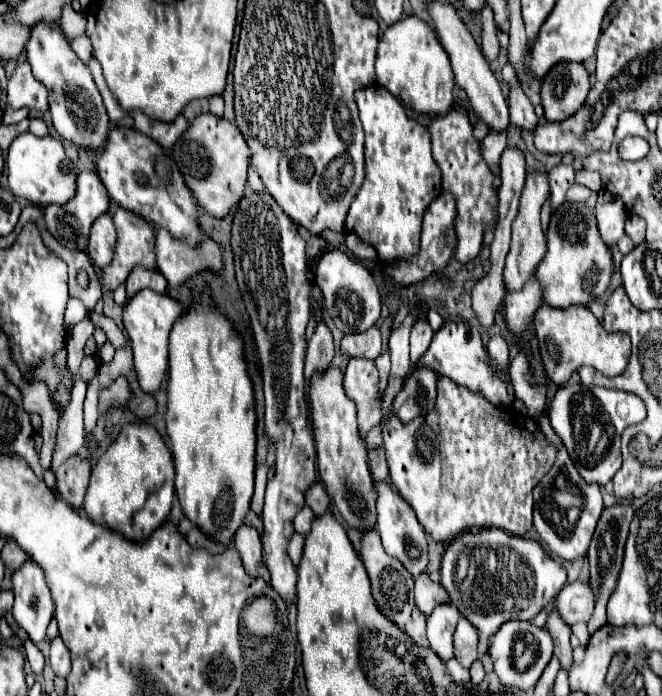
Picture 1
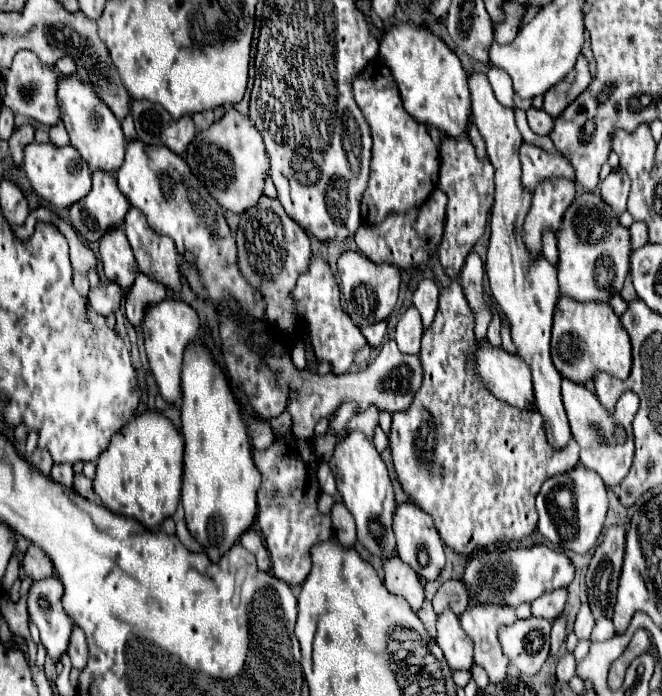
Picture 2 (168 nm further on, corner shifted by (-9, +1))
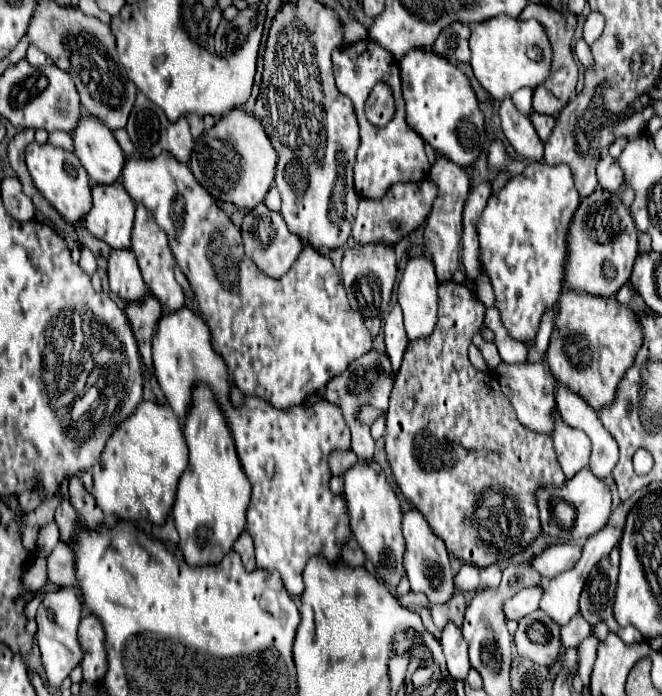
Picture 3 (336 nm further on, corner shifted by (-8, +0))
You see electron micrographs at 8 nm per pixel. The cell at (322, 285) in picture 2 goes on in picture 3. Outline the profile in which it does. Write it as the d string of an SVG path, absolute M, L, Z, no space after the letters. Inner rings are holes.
M169 153L155 159L131 157L123 167L123 187L131 199L143 203L161 225L169 225L169 247L191 285L197 311L211 327L213 349L225 359L233 383L243 393L261 397L271 405L277 405L277 409L291 409L371 351L373 339L363 325L363 317L351 309L329 255L305 245L283 277L275 279L265 275L251 257L247 257L239 227L233 225L217 201L199 185L199 181L195 181L191 169L175 161Z

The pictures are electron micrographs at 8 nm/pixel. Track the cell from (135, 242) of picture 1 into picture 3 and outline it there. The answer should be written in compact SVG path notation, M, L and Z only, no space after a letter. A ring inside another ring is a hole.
M141 203L137 205L137 213L135 213L131 251L135 253L135 257L139 261L139 269L143 273L143 279L145 279L151 295L155 299L159 299L159 303L167 311L179 311L185 305L185 293L183 293L181 285L175 281L175 275L173 275L173 253L169 249L167 235L163 233L163 229L155 223L155 219L147 213L147 209Z

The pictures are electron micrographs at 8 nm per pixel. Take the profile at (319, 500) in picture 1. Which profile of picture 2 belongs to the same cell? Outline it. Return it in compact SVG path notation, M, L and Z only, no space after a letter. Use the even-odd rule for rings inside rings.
M334 502L330 518L332 518L332 528L334 528L338 542L344 546L354 546L356 526L354 526L354 520L352 520L352 514L348 512L348 508L342 502Z

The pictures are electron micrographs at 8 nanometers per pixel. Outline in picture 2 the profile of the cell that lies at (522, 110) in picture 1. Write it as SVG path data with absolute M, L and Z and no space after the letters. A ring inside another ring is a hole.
M528 108L526 110L528 114L528 124L530 128L540 134L540 136L546 136L550 130L552 130L552 124L554 124L554 118L548 116L544 110L536 110L536 108Z

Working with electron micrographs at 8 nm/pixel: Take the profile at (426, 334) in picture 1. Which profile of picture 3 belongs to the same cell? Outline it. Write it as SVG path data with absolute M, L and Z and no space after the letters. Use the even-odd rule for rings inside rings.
M395 305L391 309L391 313L387 315L387 319L385 319L383 339L385 339L385 353L387 353L389 361L391 361L393 371L397 373L399 365L401 365L401 359L403 359L403 353L405 353L405 347L409 343L407 333L403 329L403 315L401 315L399 305Z

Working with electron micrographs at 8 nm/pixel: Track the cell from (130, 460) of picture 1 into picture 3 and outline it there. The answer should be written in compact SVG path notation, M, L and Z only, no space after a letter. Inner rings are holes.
M143 401L135 413L111 433L99 461L91 467L91 495L109 521L151 519L151 523L163 525L175 499L179 473L183 473L185 467L187 447L173 409L169 405Z

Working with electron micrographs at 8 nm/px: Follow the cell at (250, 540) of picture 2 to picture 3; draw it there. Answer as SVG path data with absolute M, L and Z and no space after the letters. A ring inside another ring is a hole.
M243 531L237 541L233 543L233 549L241 555L241 561L243 561L243 567L247 571L253 571L255 569L255 555L253 555L253 545L251 545L251 537Z

